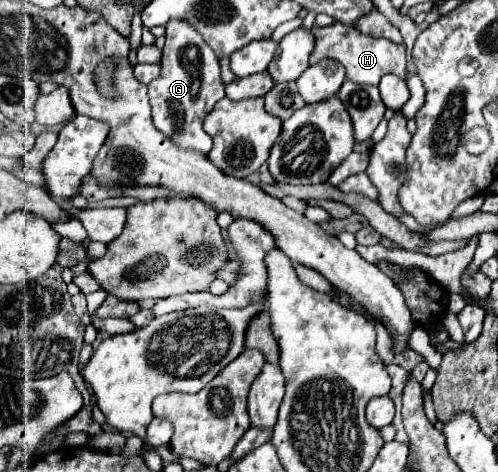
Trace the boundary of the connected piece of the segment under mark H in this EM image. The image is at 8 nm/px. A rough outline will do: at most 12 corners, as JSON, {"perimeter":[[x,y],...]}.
{"perimeter":[[313,25],[311,65],[335,59],[347,79],[407,77],[405,45],[353,25]]}

